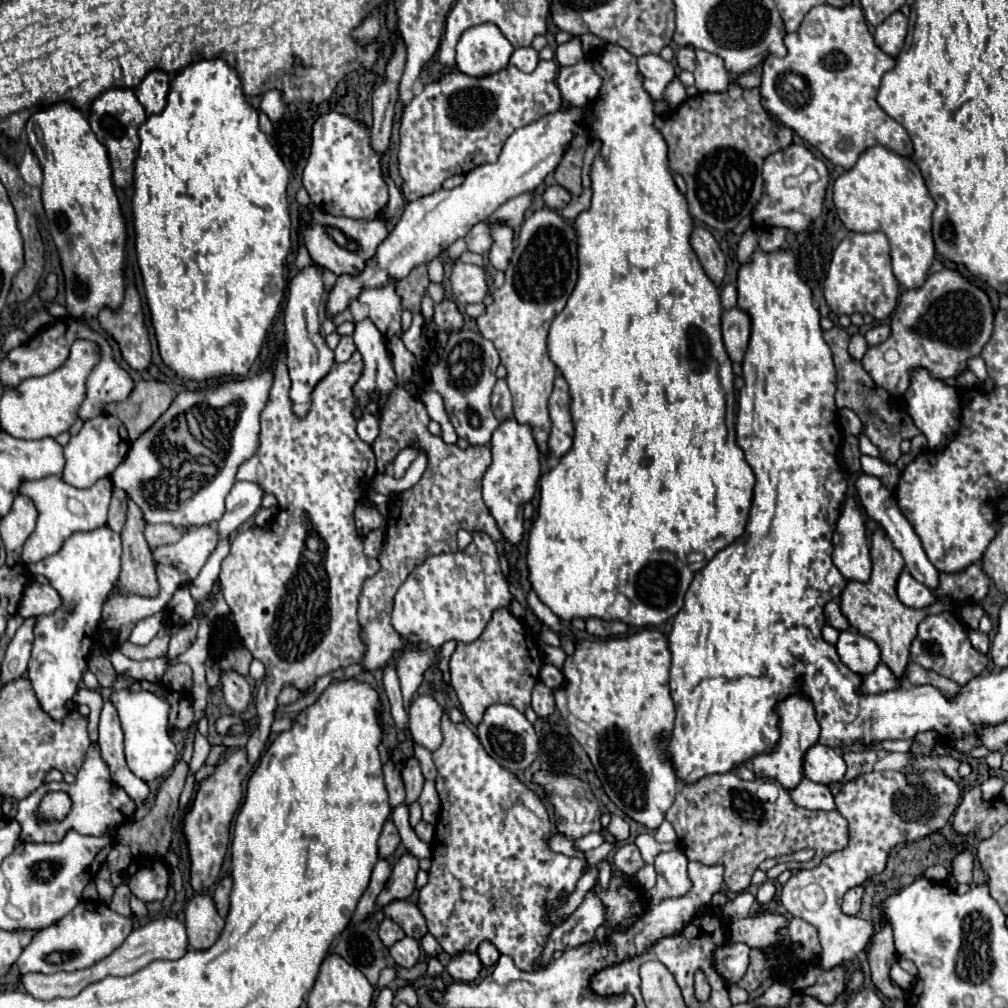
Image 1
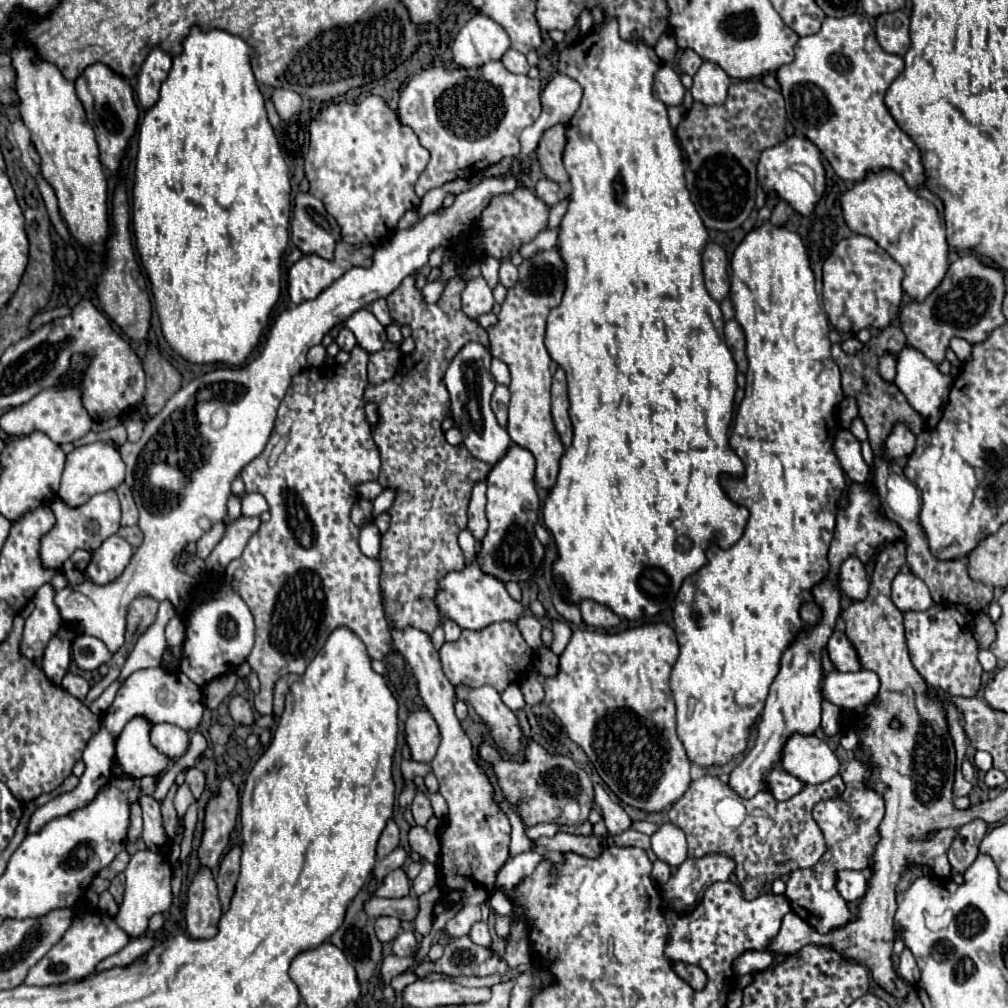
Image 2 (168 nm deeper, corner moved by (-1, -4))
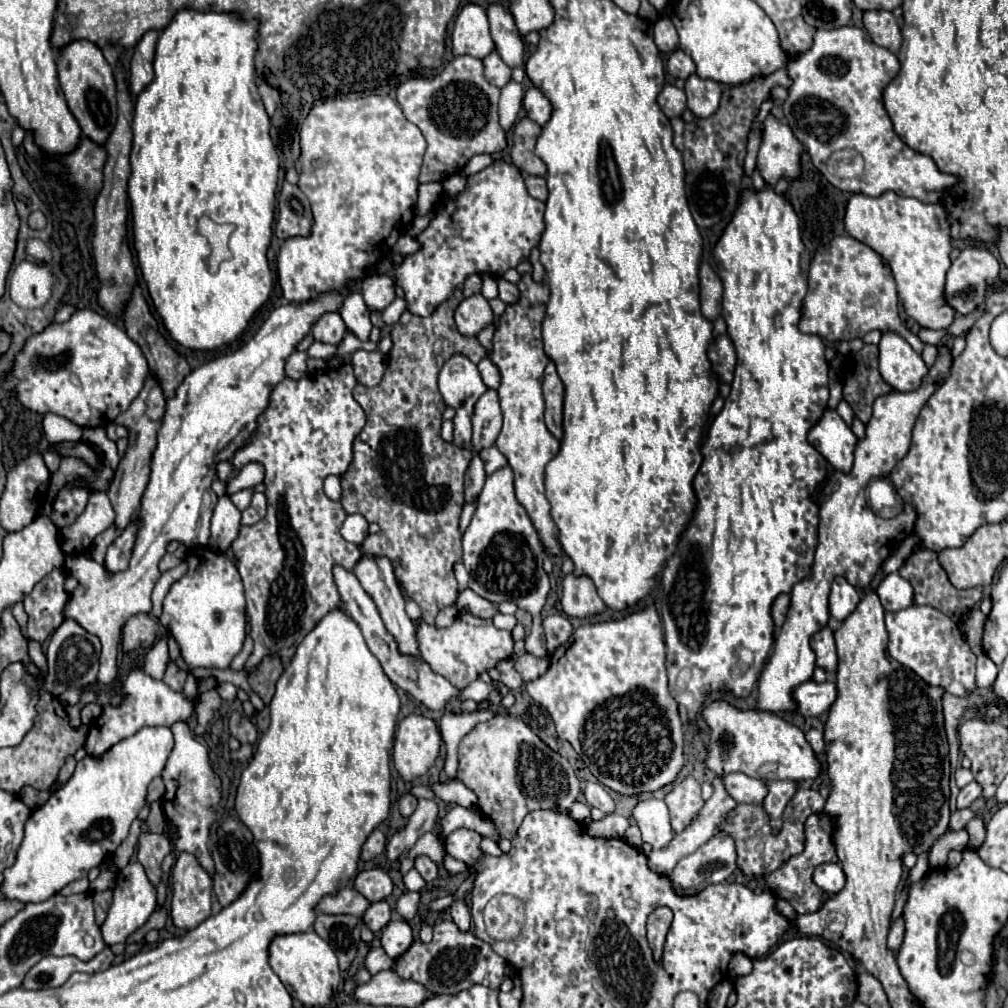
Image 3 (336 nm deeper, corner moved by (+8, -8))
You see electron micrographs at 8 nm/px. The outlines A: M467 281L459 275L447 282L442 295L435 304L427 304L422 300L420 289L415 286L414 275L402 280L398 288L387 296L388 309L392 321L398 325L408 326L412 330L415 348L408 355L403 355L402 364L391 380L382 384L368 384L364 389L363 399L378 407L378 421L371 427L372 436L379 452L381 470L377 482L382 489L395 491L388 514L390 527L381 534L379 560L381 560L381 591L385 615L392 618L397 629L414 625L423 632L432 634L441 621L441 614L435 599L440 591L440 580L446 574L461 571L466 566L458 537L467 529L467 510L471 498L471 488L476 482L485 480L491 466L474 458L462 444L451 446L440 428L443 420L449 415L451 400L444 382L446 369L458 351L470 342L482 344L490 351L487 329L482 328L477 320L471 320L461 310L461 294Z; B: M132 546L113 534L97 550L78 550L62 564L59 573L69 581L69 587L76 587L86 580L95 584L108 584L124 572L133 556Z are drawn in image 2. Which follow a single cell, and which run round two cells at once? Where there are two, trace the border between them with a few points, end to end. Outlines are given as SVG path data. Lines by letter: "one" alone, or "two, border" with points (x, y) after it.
A: one
B: one

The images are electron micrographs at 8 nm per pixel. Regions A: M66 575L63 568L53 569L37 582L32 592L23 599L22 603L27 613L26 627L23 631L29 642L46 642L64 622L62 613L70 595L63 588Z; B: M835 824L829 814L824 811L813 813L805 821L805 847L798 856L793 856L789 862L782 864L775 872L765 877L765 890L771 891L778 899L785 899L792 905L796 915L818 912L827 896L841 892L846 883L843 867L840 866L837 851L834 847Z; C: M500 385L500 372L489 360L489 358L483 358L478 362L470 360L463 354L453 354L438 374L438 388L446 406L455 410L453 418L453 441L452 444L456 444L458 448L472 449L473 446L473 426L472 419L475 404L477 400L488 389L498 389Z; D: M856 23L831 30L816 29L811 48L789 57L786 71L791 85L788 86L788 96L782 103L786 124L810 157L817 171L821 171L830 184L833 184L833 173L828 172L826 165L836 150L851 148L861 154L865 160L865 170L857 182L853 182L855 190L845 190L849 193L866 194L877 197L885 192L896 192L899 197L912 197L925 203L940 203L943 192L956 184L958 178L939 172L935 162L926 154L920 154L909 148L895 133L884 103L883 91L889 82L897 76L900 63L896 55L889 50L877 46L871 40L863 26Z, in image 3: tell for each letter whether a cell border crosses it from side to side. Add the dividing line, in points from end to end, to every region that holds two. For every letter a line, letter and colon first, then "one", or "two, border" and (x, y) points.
A: one
B: two, border (838, 863), (820, 863), (812, 871), (811, 879), (826, 896)
C: two, border (476, 362), (480, 377), (487, 389)
D: one

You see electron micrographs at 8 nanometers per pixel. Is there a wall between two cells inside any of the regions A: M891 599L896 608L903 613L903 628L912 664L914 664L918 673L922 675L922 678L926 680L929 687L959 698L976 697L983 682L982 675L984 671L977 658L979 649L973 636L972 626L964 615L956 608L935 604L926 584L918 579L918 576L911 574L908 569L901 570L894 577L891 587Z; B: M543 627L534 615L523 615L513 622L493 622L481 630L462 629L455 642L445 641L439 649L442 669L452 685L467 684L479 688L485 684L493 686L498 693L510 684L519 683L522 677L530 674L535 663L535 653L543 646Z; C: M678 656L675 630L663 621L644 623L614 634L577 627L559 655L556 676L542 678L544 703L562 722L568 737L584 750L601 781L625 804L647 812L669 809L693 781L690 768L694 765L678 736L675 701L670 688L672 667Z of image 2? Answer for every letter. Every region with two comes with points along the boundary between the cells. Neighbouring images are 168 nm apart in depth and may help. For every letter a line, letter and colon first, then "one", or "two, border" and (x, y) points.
A: two, border (934, 604), (923, 610), (908, 610), (903, 613)
B: two, border (513, 622), (521, 637), (533, 651)
C: one

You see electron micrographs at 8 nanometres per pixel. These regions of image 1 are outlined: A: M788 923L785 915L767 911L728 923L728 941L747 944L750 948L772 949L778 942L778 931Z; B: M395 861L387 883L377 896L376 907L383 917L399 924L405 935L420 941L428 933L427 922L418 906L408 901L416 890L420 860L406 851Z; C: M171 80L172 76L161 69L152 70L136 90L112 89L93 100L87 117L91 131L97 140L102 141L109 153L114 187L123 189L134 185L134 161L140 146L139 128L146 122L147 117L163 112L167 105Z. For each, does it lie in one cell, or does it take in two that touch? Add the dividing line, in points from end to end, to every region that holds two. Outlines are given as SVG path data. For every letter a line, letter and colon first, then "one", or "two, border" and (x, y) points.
A: one
B: two, border (407, 901), (395, 899), (380, 911)
C: two, border (134, 90), (136, 100), (148, 116)

